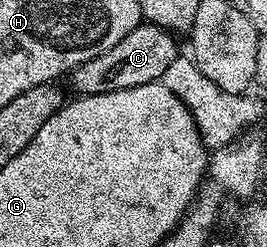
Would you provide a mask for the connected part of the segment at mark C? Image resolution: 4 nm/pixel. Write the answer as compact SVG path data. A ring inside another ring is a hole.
M142 21L114 49L106 49L98 57L90 61L82 61L70 72L72 87L77 96L101 95L107 91L134 89L138 85L146 85L160 81L166 73L170 61L181 58L182 51L176 44L177 36L167 27L159 27L153 23Z

